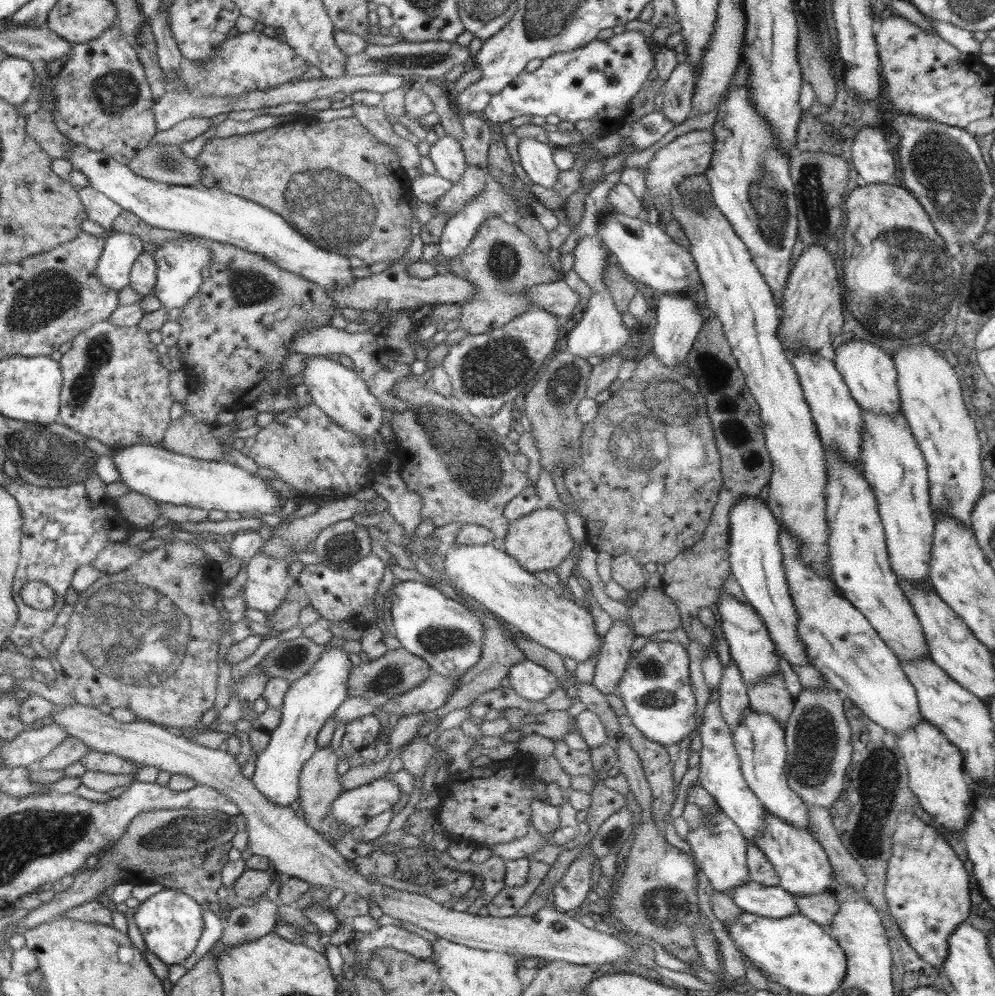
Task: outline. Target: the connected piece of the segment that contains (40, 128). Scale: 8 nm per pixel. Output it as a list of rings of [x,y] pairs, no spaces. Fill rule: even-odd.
[[[38,109],[26,115],[27,133],[48,153],[51,158],[65,158],[71,150],[67,138],[56,129],[53,116],[46,109]]]

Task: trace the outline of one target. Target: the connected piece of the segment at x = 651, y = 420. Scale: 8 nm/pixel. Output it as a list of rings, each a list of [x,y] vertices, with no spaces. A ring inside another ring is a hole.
[[[649,352],[645,357],[637,358],[636,370],[629,379],[623,382],[620,390],[611,394],[609,400],[599,404],[598,414],[592,422],[583,424],[580,447],[582,463],[580,465],[576,463],[574,467],[568,469],[563,478],[566,488],[574,500],[574,508],[587,522],[588,544],[592,545],[594,550],[607,552],[613,557],[628,553],[642,565],[647,562],[665,565],[678,553],[702,540],[706,527],[711,521],[714,507],[718,502],[719,492],[724,486],[724,478],[720,470],[720,453],[717,449],[711,420],[708,418],[706,398],[700,394],[697,378],[692,369],[687,365],[674,366],[674,368],[664,366],[656,360],[656,356],[652,352]]]

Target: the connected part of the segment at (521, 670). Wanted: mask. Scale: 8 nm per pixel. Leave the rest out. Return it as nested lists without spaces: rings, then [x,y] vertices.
[[[524,659],[513,664],[507,672],[510,686],[528,700],[544,700],[553,690],[559,688],[555,674],[543,666]]]

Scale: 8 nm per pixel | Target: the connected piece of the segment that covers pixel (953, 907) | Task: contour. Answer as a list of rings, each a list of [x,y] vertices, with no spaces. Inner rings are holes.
[[[902,813],[896,821],[896,829],[892,835],[893,855],[888,861],[888,871],[886,871],[885,897],[889,904],[889,913],[896,921],[896,924],[903,932],[904,938],[908,940],[910,947],[926,963],[942,969],[941,964],[948,957],[948,939],[956,930],[956,927],[965,920],[970,914],[970,878],[964,865],[956,851],[948,844],[947,837],[942,832],[938,834],[936,830],[924,824],[911,813]]]

